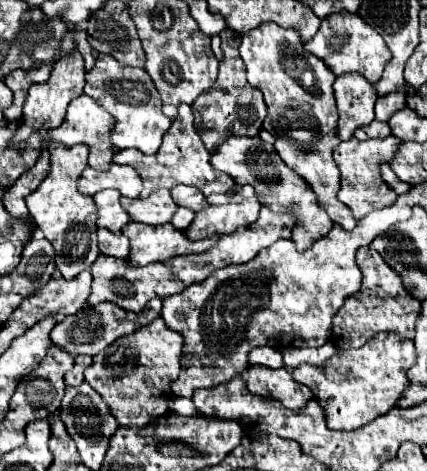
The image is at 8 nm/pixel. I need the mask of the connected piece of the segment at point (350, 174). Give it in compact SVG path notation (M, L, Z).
M388 136L384 140L366 140L366 142L350 138L346 142L340 142L338 148L334 150L334 160L342 172L342 186L338 192L338 200L352 210L356 220L364 218L370 210L390 206L396 202L398 194L392 192L380 178L380 162L390 162L394 158L398 144L400 140L396 136Z

